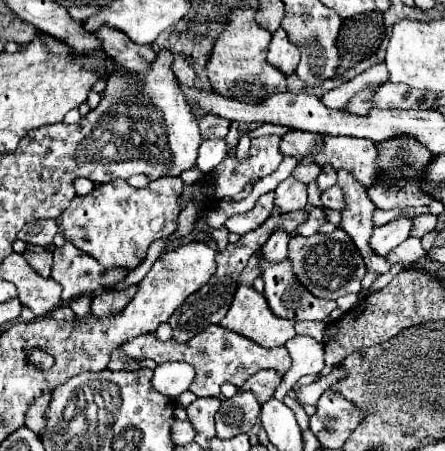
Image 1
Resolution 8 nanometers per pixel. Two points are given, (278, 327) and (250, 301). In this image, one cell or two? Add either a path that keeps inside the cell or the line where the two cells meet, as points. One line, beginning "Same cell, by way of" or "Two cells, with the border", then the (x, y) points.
Same cell, by way of (266, 326)

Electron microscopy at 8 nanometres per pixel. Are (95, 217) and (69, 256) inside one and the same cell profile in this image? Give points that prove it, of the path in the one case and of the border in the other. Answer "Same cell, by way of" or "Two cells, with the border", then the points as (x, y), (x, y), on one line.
Two cells, with the border (67, 241), (72, 242), (78, 250), (95, 258), (104, 268), (112, 269), (118, 267), (125, 268), (127, 271)

